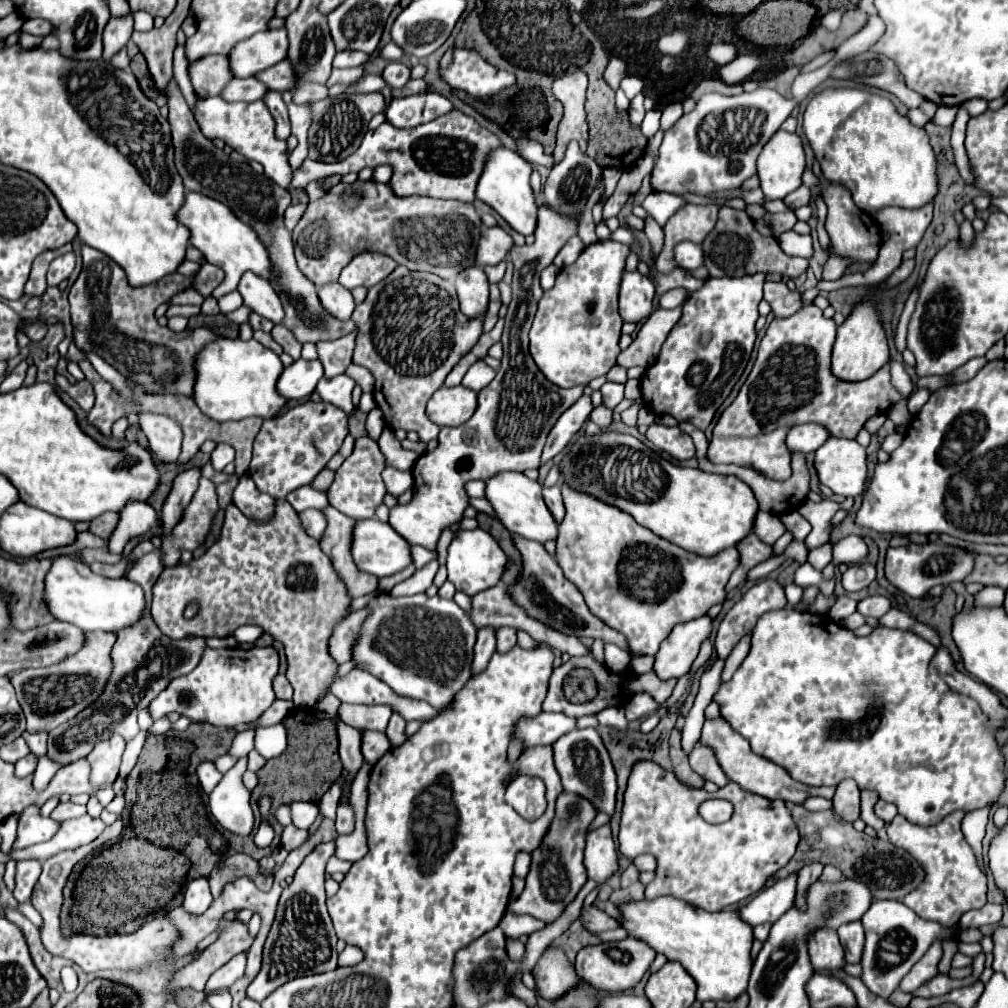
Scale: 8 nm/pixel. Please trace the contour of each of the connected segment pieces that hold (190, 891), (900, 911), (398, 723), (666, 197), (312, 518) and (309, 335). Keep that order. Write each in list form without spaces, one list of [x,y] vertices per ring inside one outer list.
[[[204,877],[192,879],[186,885],[182,907],[190,915],[202,915],[210,907],[210,903],[212,903],[212,895],[210,895],[210,887],[208,887],[208,879],[204,879]]]
[[[874,901],[870,905],[870,909],[864,913],[862,925],[866,931],[862,981],[872,993],[876,993],[880,997],[890,997],[890,993],[898,987],[900,979],[928,951],[928,947],[934,943],[934,939],[950,941],[950,939],[958,937],[958,933],[960,933],[960,925],[942,927],[936,921],[926,921],[900,901]]]
[[[394,711],[394,715],[390,717],[390,723],[388,723],[388,731],[386,731],[386,735],[388,735],[388,739],[390,739],[390,743],[392,743],[394,747],[400,745],[400,743],[404,743],[404,739],[406,739],[404,727],[406,727],[406,721],[402,719],[402,715],[398,715],[398,713]]]
[[[650,193],[650,195],[644,199],[644,203],[642,203],[642,207],[644,207],[660,225],[664,225],[664,223],[670,219],[670,215],[676,213],[678,207],[682,207],[682,205],[686,205],[684,197],[672,195],[672,193]]]
[[[308,509],[304,513],[300,513],[300,519],[302,519],[302,525],[306,529],[306,533],[314,539],[320,539],[320,535],[324,535],[324,513],[318,511],[318,509]]]
[[[172,79],[172,83],[168,83],[168,91],[162,91],[162,95],[166,97],[166,105],[170,109],[168,121],[170,121],[170,129],[172,129],[174,163],[176,163],[180,177],[184,179],[186,191],[196,191],[196,193],[214,197],[216,201],[222,201],[246,225],[250,225],[258,233],[258,237],[264,241],[264,245],[268,247],[272,261],[278,269],[278,277],[272,279],[272,287],[276,289],[276,293],[280,293],[280,299],[282,299],[282,305],[286,311],[284,325],[294,333],[294,337],[300,343],[332,341],[332,339],[340,339],[340,337],[356,331],[356,325],[352,321],[338,321],[324,311],[324,307],[318,301],[314,283],[308,281],[300,273],[300,269],[296,267],[292,239],[282,223],[284,211],[290,205],[288,189],[276,187],[276,183],[272,183],[272,179],[252,171],[252,167],[248,163],[234,161],[228,155],[224,155],[224,151],[218,151],[214,147],[214,143],[202,135],[186,99],[182,97],[182,91],[180,91],[176,79]]]

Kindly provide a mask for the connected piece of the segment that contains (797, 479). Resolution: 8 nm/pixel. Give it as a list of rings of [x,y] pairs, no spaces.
[[[800,452],[792,453],[792,477],[786,479],[786,481],[768,479],[768,477],[760,475],[758,471],[754,471],[750,467],[740,467],[740,465],[712,465],[704,457],[700,457],[698,463],[700,463],[700,469],[704,469],[704,471],[740,477],[744,483],[748,483],[752,487],[752,491],[754,491],[754,495],[756,495],[756,499],[760,503],[760,511],[768,511],[768,513],[774,513],[774,515],[784,515],[788,511],[798,511],[804,505],[804,501],[806,501],[806,497],[810,493],[810,471],[808,471],[805,456]]]

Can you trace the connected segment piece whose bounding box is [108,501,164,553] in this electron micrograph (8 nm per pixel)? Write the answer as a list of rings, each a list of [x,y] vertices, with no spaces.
[[[132,501],[132,503],[128,503],[128,507],[122,509],[120,523],[108,541],[108,549],[110,549],[110,553],[122,553],[128,539],[140,537],[146,533],[154,533],[156,537],[160,537],[162,531],[164,529],[162,529],[158,511],[148,503]]]

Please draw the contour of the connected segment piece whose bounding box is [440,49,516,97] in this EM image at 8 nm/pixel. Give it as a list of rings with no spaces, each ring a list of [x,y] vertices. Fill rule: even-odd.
[[[456,49],[452,65],[440,69],[440,73],[452,89],[468,91],[474,97],[488,97],[516,85],[516,75],[492,67],[476,51],[468,49]]]

